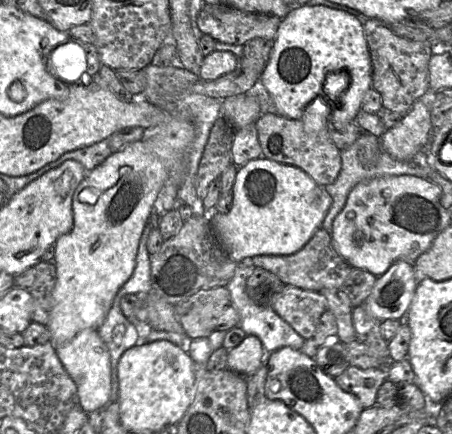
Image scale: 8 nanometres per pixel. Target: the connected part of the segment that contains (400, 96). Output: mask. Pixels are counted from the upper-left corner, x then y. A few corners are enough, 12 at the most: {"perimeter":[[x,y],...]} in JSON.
{"perimeter":[[363,19],[372,88],[406,115],[429,89],[429,42]]}

